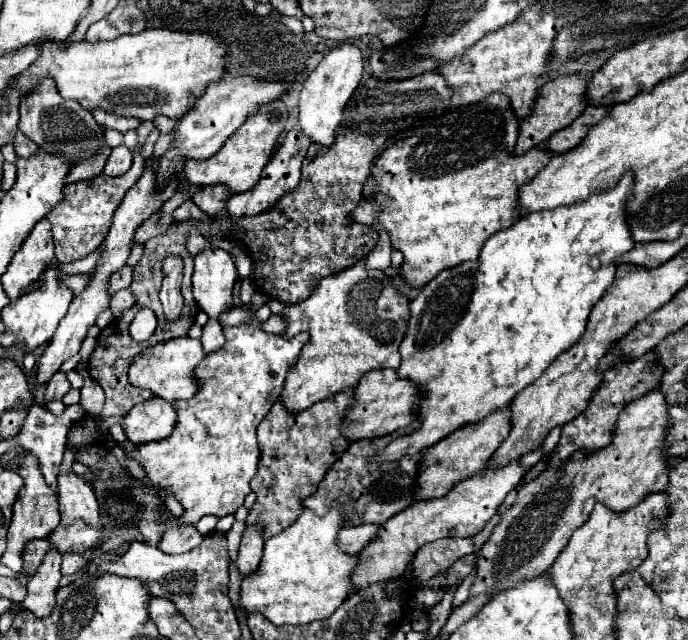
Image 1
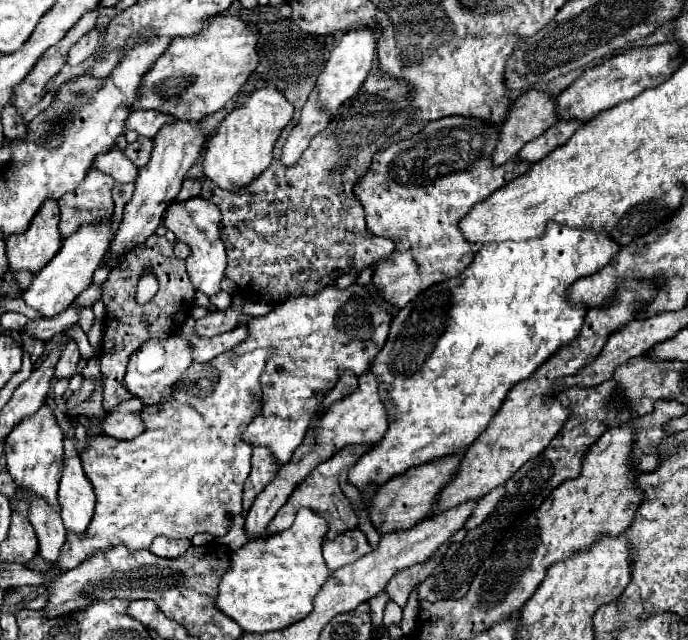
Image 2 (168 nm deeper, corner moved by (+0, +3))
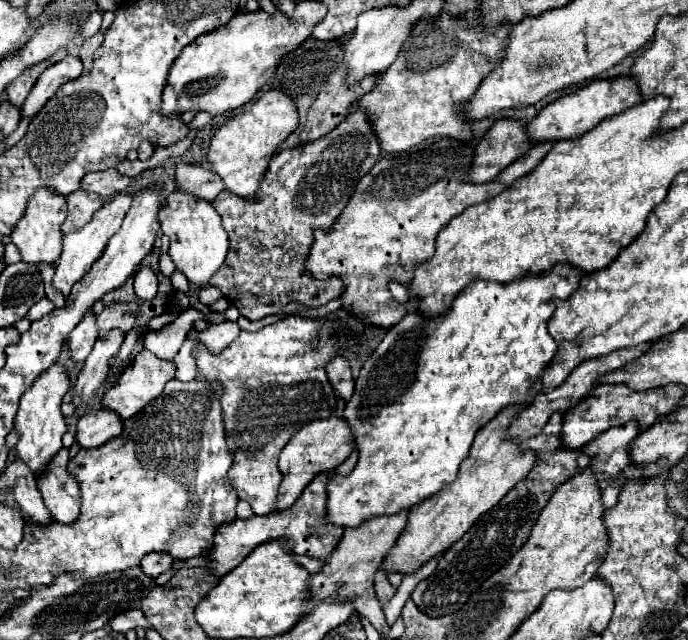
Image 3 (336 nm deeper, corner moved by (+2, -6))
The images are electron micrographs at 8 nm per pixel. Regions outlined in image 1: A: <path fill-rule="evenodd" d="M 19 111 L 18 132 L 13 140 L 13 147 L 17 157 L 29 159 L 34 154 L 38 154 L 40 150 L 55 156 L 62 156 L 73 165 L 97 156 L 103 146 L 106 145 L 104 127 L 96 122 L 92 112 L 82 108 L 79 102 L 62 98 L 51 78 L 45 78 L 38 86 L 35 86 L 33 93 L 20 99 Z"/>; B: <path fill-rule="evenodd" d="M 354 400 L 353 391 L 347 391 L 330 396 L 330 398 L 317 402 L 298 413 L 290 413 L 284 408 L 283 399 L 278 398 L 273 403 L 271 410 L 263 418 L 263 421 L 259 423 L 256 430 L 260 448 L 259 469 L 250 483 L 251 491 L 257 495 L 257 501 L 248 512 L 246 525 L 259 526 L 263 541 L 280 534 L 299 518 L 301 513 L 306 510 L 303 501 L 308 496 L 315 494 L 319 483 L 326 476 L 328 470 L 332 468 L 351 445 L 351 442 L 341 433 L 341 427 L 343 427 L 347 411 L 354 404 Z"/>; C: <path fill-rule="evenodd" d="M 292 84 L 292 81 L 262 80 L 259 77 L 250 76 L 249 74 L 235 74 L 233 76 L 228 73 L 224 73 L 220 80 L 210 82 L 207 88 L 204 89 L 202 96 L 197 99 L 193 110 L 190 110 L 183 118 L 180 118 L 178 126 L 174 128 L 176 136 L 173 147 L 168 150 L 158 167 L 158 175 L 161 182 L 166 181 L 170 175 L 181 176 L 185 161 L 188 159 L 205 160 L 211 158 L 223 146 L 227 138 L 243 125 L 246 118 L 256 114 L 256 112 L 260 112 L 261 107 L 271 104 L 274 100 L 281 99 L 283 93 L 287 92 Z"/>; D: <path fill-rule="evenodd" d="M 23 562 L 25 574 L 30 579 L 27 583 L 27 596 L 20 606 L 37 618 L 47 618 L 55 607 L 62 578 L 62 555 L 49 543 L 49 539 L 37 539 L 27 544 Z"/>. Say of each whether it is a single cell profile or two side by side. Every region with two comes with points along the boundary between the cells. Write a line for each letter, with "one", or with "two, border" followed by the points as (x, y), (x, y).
A: two, border (18, 131), (24, 133), (39, 149)
B: one
C: one
D: two, border (51, 544), (38, 568), (29, 577)

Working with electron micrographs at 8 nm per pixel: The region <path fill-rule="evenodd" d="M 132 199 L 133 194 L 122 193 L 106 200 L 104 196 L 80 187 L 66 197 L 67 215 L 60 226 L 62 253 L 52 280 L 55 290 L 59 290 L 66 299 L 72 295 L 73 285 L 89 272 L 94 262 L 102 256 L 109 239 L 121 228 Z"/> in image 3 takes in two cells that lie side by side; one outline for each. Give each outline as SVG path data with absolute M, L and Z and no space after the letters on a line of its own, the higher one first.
M84 188L71 192L66 197L67 215L60 229L62 235L76 232L91 221L93 214L106 204L106 199L95 192L88 192Z
M130 193L118 194L113 199L108 199L106 204L93 214L91 221L85 224L83 228L62 235L62 253L61 257L58 258L57 268L54 268L55 275L52 283L55 290L59 290L66 299L72 295L73 285L77 284L89 272L94 262L102 256L109 239L121 228L125 215L131 207L132 199L133 194Z

